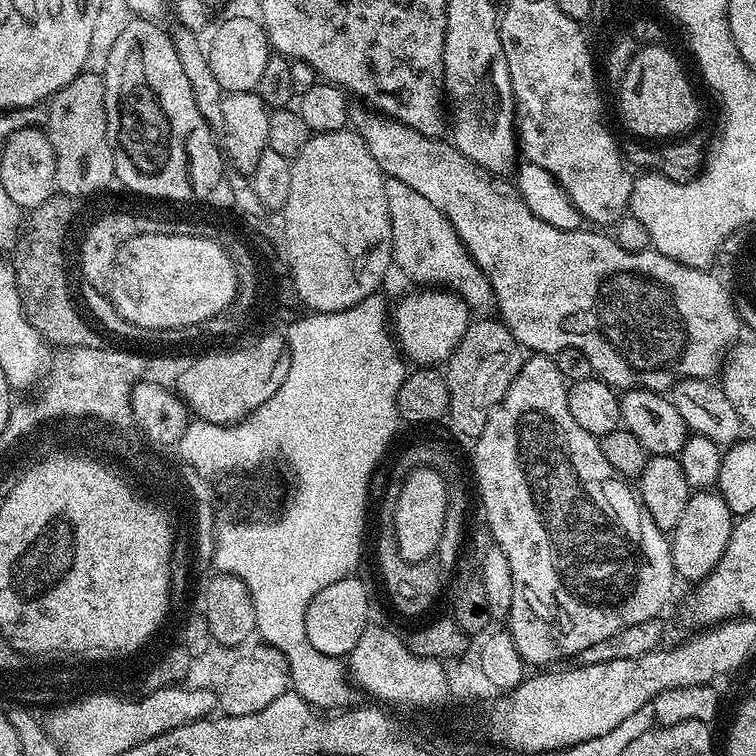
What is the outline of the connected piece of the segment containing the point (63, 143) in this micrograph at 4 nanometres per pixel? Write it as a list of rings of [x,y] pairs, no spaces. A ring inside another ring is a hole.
[[[80,72],[52,97],[48,108],[46,131],[54,146],[56,192],[77,198],[95,197],[108,183],[116,180],[114,154],[108,141],[106,84],[103,75]]]

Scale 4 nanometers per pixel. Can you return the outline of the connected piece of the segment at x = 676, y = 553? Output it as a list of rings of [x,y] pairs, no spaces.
[[[696,490],[689,495],[686,510],[682,510],[682,518],[678,518],[678,526],[670,533],[672,545],[672,565],[681,581],[705,580],[722,562],[722,554],[726,554],[726,546],[730,542],[730,534],[734,517],[730,506],[720,497],[716,490]]]

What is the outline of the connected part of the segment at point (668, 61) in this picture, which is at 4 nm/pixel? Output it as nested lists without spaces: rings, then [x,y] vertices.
[[[657,43],[637,47],[632,64],[626,66],[618,85],[625,126],[632,128],[636,136],[649,136],[652,142],[664,142],[671,133],[695,129],[698,124],[696,109],[700,106],[687,74],[680,72],[679,58],[662,47],[666,46]]]

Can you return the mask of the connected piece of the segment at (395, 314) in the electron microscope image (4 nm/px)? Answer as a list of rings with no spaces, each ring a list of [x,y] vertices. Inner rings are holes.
[[[424,286],[390,308],[390,331],[403,355],[416,366],[440,366],[451,358],[470,323],[465,300],[451,290]]]

